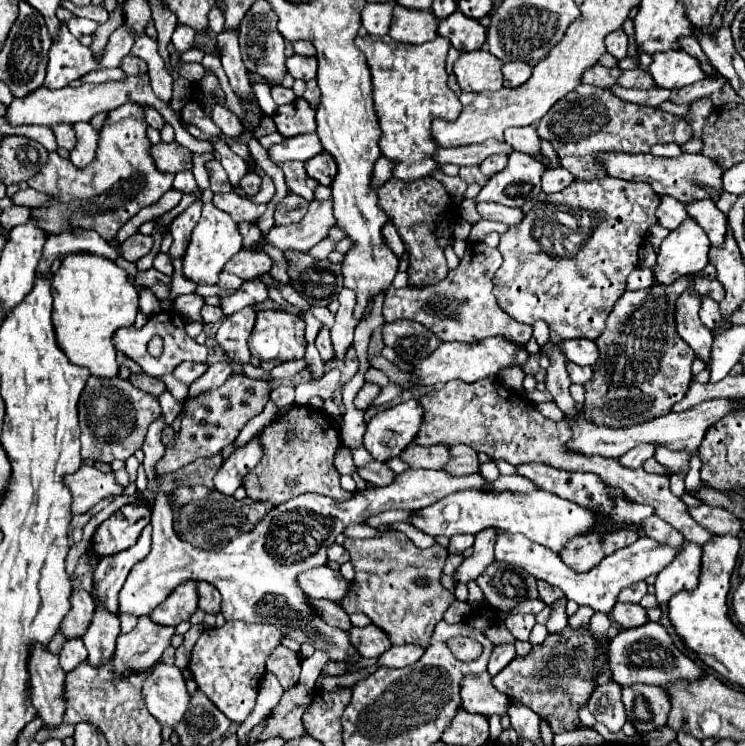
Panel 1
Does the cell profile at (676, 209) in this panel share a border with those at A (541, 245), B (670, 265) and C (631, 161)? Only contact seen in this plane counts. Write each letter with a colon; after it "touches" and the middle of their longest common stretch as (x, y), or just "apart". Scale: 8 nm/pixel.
A: touches (656, 209)
B: touches (679, 224)
C: touches (675, 197)

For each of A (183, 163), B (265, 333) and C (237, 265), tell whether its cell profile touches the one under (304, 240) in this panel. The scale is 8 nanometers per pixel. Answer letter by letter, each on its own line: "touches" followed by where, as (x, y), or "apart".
A: apart
B: apart
C: touches (256, 251)

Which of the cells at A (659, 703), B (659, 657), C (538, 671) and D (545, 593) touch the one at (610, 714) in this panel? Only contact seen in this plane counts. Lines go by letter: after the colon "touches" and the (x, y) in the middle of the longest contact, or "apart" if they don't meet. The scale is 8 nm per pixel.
A: touches (624, 704)
B: touches (616, 682)
C: touches (591, 692)
D: apart

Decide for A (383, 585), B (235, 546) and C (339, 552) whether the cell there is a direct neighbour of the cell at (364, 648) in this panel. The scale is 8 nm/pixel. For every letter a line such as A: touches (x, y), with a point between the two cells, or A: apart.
A: touches (384, 632)
B: touches (355, 645)
C: apart

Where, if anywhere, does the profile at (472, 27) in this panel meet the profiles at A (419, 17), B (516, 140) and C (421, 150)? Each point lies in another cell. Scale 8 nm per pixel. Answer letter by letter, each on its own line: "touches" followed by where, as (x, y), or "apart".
A: touches (438, 27)
B: apart
C: touches (446, 38)

